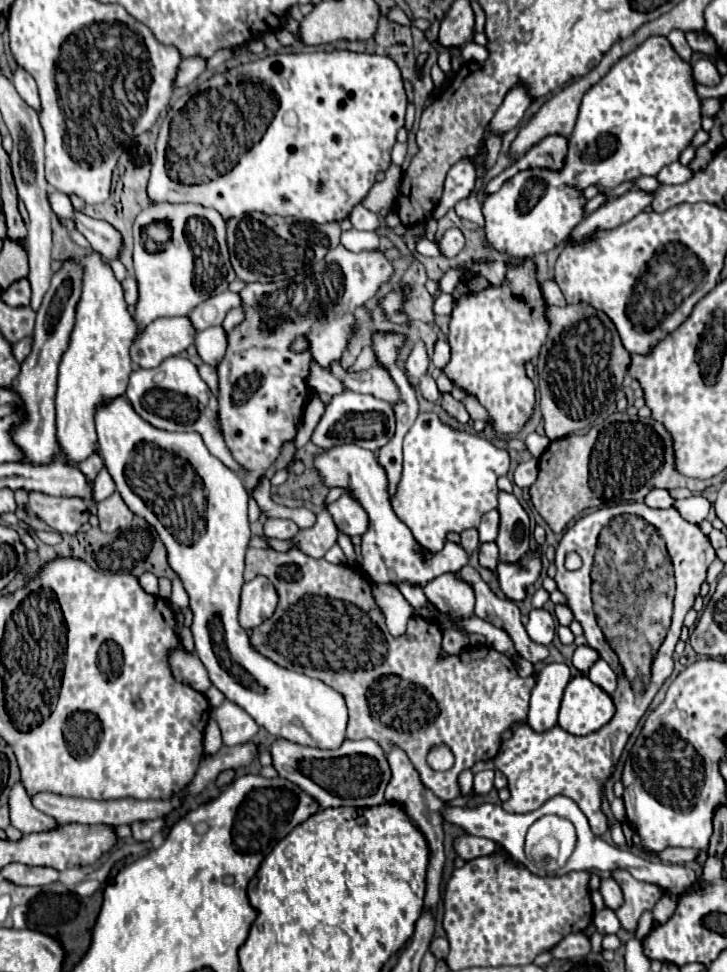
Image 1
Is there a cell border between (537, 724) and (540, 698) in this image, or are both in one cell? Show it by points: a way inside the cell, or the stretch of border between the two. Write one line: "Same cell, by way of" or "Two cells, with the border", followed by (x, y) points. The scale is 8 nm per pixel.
Same cell, by way of (534, 711)

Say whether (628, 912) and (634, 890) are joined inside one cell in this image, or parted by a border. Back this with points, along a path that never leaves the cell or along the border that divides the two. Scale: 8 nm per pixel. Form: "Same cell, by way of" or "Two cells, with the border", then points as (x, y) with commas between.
Same cell, by way of (629, 901)

